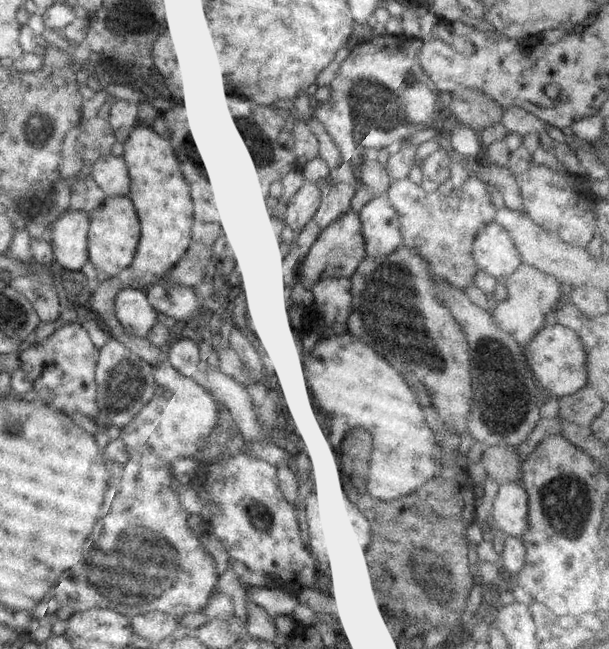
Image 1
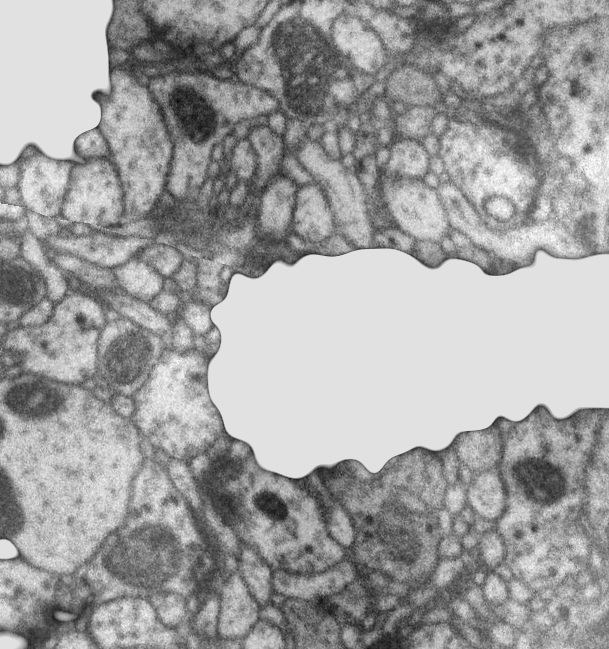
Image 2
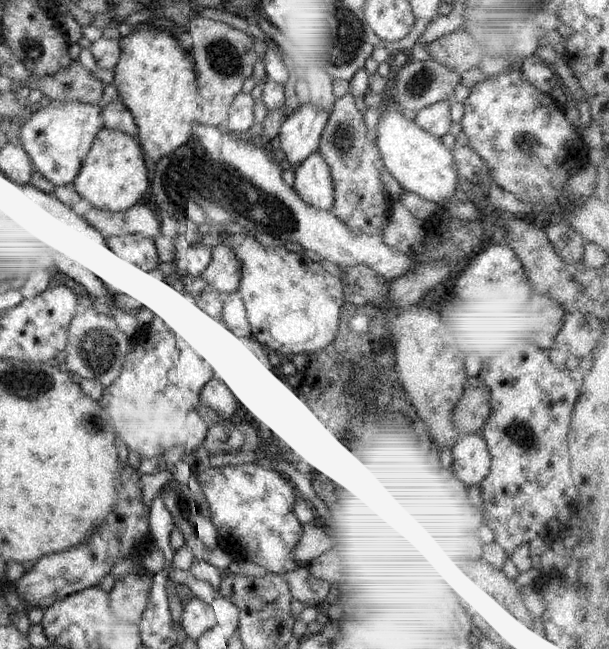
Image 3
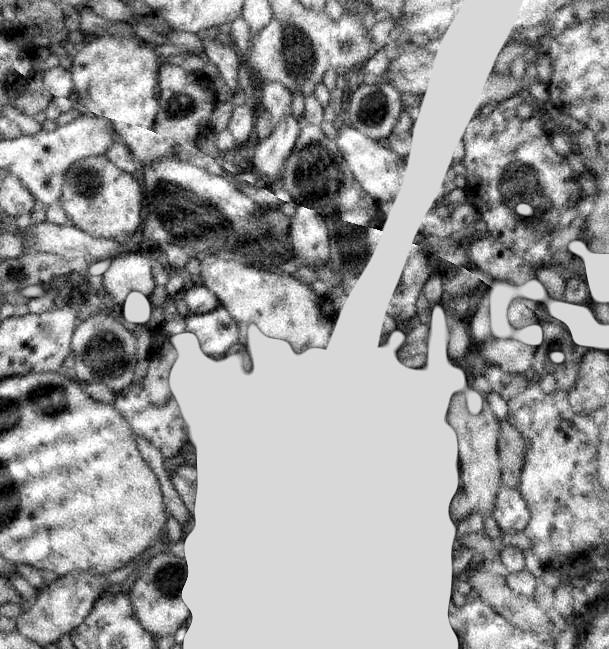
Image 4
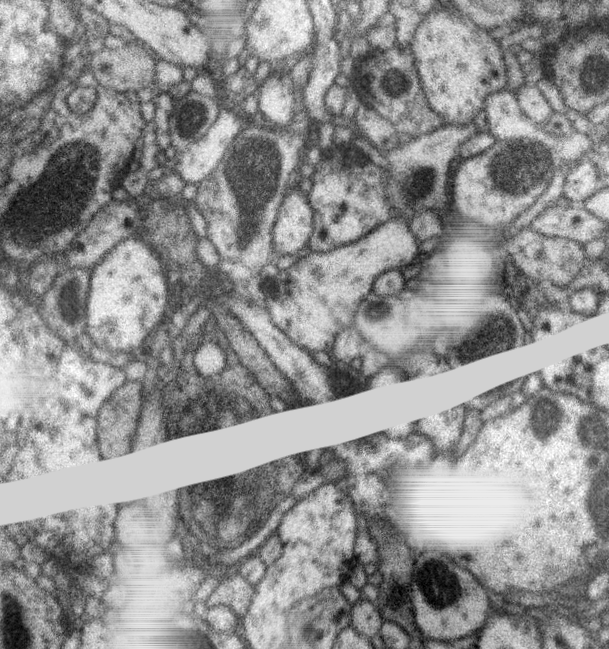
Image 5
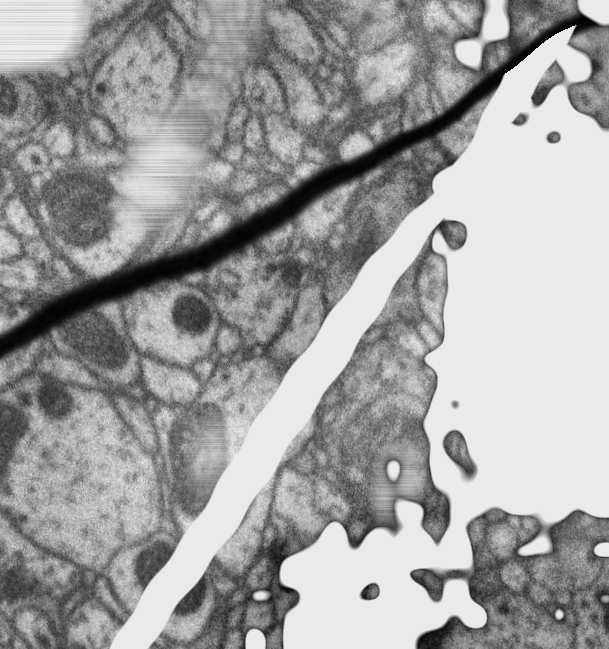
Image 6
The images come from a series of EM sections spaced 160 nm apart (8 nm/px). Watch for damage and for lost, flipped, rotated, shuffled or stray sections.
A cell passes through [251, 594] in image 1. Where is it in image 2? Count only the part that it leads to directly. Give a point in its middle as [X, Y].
[322, 587]

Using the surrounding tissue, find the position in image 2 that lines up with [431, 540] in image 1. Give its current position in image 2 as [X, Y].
[403, 525]

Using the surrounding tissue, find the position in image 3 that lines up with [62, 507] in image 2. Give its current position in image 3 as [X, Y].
[27, 491]

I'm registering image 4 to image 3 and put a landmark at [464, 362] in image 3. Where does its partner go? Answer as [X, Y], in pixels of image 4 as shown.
[495, 412]

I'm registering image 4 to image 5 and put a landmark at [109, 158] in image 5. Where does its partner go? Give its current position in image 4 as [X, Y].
[491, 180]

